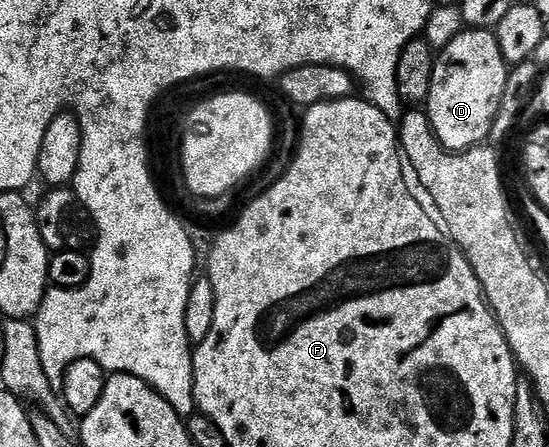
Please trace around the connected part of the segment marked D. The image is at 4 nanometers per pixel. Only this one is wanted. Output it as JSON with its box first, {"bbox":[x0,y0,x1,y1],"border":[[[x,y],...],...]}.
{"bbox":[424,29,508,151],"border":[[[464,29],[437,52],[432,89],[428,91],[424,110],[430,118],[430,130],[446,150],[469,151],[489,140],[500,97],[504,97],[507,74],[508,64],[494,31]]]}

